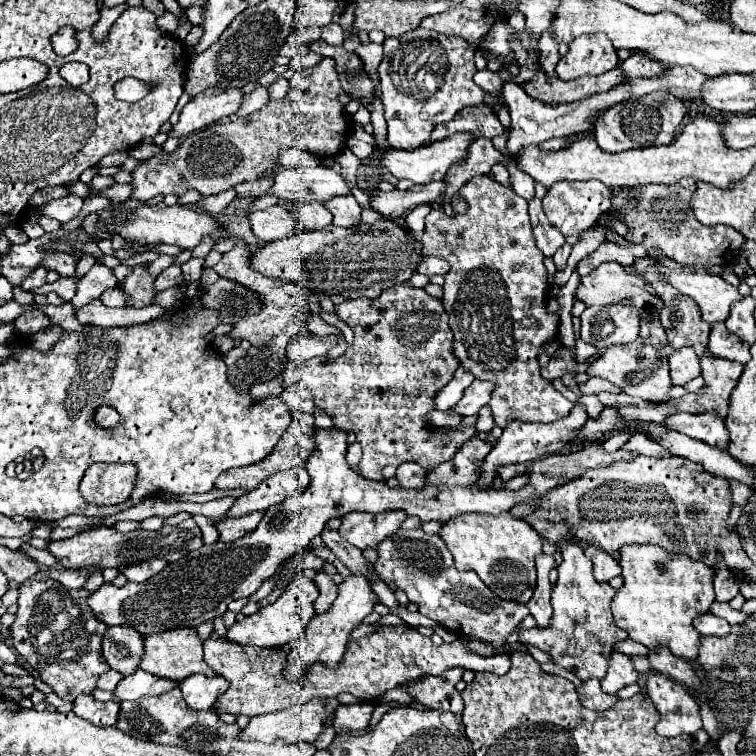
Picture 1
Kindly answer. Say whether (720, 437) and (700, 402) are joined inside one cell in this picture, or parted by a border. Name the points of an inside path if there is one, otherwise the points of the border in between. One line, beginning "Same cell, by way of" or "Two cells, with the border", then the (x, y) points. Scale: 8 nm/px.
Two cells, with the border (663, 423), (663, 421), (668, 416), (671, 416), (676, 412), (687, 412), (690, 414), (717, 412), (717, 415), (725, 417)

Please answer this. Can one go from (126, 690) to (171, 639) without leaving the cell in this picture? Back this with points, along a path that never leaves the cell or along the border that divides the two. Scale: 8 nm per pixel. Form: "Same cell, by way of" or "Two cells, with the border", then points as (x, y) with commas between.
Two cells, with the border (139, 669), (142, 669), (144, 672), (149, 672), (154, 676), (159, 676), (160, 678), (181, 681)

